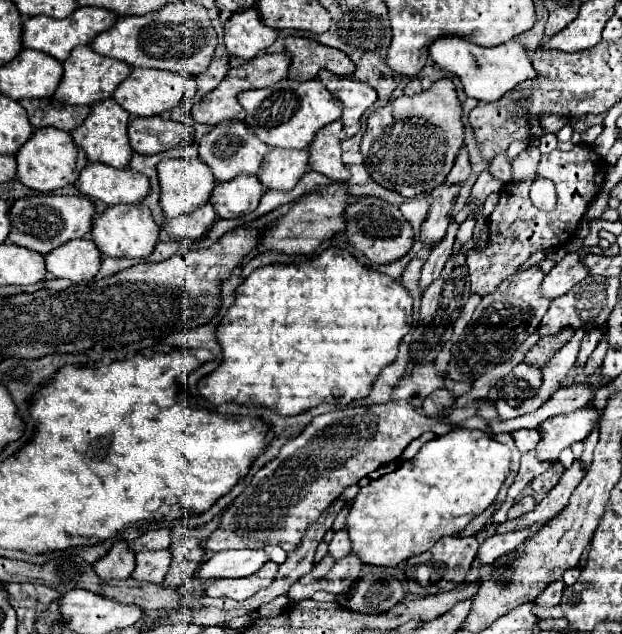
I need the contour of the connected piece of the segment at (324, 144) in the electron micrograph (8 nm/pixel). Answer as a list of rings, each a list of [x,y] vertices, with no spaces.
[[[333,121],[315,133],[313,143],[309,145],[309,165],[313,171],[323,173],[331,181],[345,183],[349,179],[349,171],[341,161],[341,131],[341,121]]]

